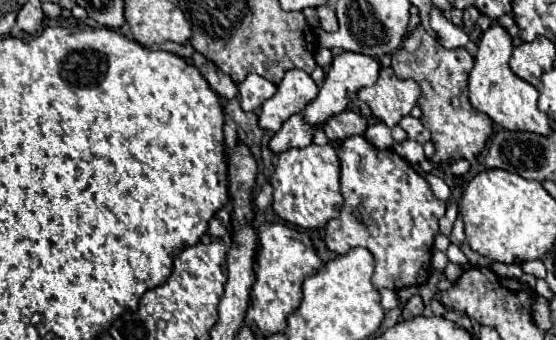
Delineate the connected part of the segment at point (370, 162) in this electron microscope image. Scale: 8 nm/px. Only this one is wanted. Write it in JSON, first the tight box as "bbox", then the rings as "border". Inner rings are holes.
{"bbox":[325,136,445,290],"border":[[[363,136],[345,138],[337,148],[341,160],[343,208],[365,208],[367,214],[341,214],[327,224],[325,244],[337,254],[363,246],[375,256],[373,286],[377,290],[399,290],[413,284],[425,284],[431,274],[433,238],[439,232],[439,218],[445,214],[445,202],[437,200],[429,184],[415,168],[393,150],[377,150]]]}

